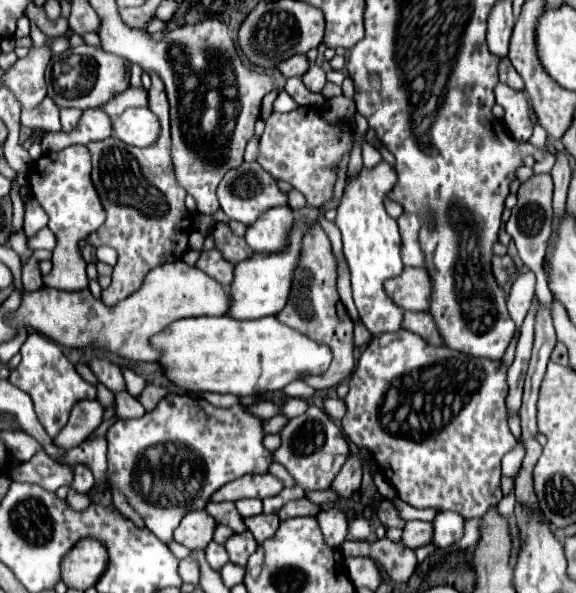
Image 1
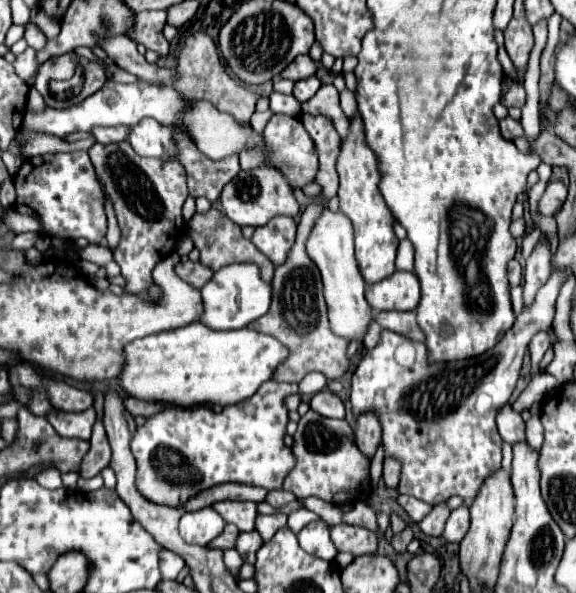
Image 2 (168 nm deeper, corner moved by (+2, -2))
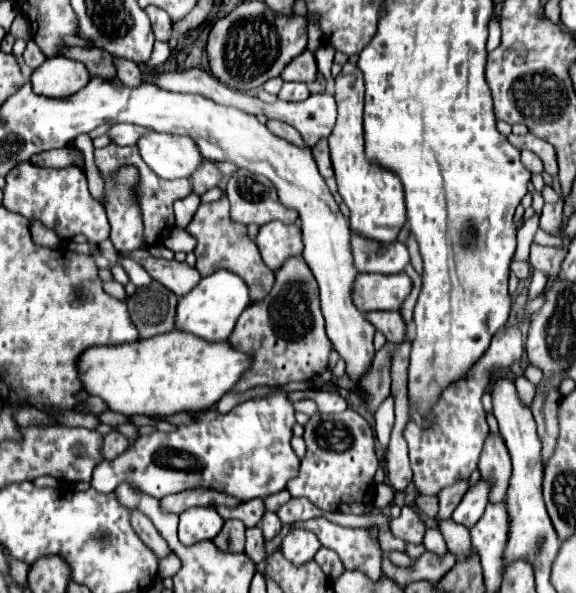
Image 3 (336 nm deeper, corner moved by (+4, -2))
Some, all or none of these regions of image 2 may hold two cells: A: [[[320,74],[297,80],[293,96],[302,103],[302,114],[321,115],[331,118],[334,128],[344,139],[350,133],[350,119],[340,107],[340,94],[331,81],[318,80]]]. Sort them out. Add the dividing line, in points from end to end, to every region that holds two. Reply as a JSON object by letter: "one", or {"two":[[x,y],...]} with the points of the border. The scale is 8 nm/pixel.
{"A":{"two":[[324,81],[314,93],[302,103]]}}

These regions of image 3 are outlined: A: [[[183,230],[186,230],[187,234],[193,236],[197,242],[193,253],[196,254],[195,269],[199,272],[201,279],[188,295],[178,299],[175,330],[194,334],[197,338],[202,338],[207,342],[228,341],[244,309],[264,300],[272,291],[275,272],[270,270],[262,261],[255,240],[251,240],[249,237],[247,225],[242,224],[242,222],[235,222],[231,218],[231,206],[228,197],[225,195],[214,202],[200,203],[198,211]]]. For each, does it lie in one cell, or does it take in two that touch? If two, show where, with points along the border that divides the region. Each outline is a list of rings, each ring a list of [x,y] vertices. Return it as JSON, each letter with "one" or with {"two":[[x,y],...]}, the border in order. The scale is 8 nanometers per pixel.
{"A":{"two":[[201,278],[218,269],[227,269],[236,273],[247,285],[251,304]]}}

